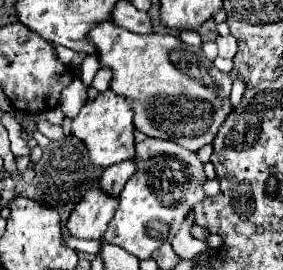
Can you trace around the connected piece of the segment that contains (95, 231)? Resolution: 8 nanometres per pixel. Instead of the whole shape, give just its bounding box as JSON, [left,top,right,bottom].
[66,188,118,240]

